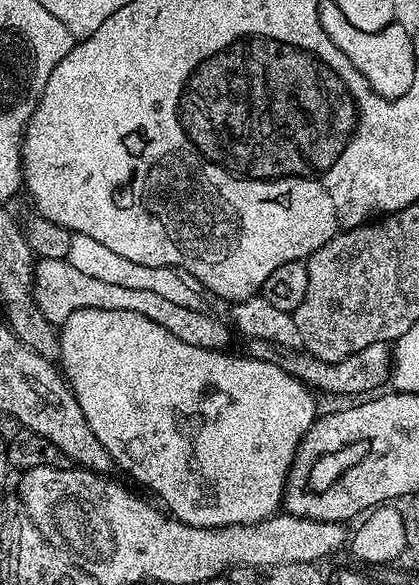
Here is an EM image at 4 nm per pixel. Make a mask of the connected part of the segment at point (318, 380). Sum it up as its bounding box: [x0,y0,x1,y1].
[247,339,394,397]

